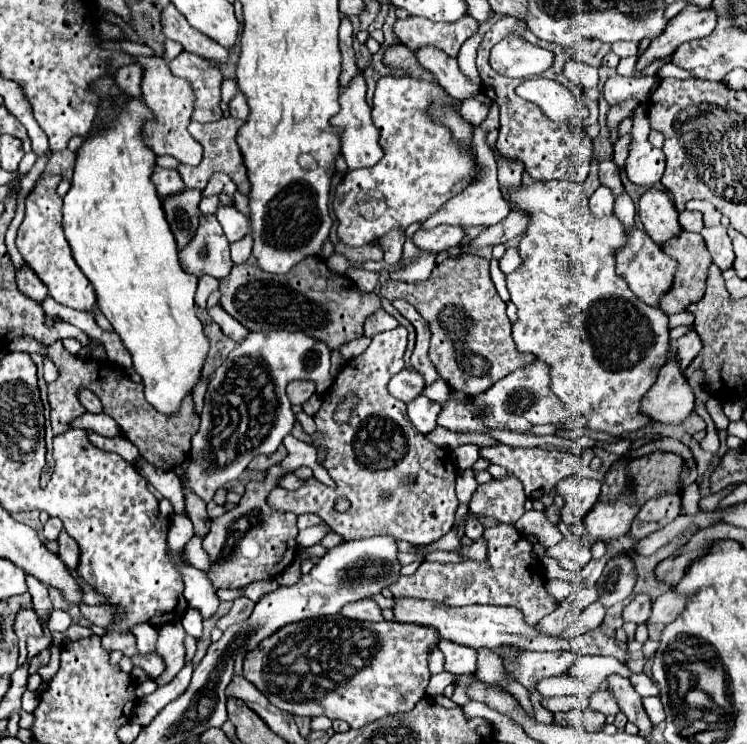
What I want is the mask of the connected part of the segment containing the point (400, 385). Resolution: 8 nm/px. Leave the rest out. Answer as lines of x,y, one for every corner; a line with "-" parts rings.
402,370
388,382
388,392
406,404
412,402
416,396
420,396
422,390
424,390
424,378
416,370

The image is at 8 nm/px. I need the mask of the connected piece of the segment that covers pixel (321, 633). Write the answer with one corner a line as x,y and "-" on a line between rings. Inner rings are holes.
322,616
318,620
302,620
298,624
286,624
286,628
280,628
278,632
274,632
274,636
268,636
266,640
262,640
262,644
258,644
252,652
246,654
244,658
244,678
248,682
252,682
260,692
264,692
264,696
278,708
294,714
294,716
306,716
306,718
312,718
312,716
328,716
328,718
342,718
350,724
350,728
362,728
378,718
384,718
384,716
392,716
392,714
398,714
398,712
408,712
416,706
418,700
422,700
426,696
426,686
430,682
430,672
428,672
428,656
432,652
432,648
440,642
442,638
438,636
438,632
434,632
434,628
426,628
426,626
420,626
420,624
402,624
402,622
356,622
356,620
350,620
350,618
344,618
344,616

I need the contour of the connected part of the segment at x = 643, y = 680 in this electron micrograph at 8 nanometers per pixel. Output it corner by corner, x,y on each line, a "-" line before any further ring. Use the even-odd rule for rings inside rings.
632,674
630,676
630,682
634,686
634,690
640,694
640,696
658,696
658,686
644,674

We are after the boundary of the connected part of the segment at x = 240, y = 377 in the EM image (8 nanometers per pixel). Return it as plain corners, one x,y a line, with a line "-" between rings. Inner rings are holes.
252,332
242,340
222,362
222,366
214,372
208,392
204,396
204,408
200,414
200,428
192,436
192,450
190,462
184,468
182,486
194,492
204,502
210,502
214,492
224,484
236,480
248,462
258,454
272,454
282,440
294,428
294,412
292,404
286,396
286,386
292,380
314,380
326,386
330,384
330,348
320,340
314,340
302,332

